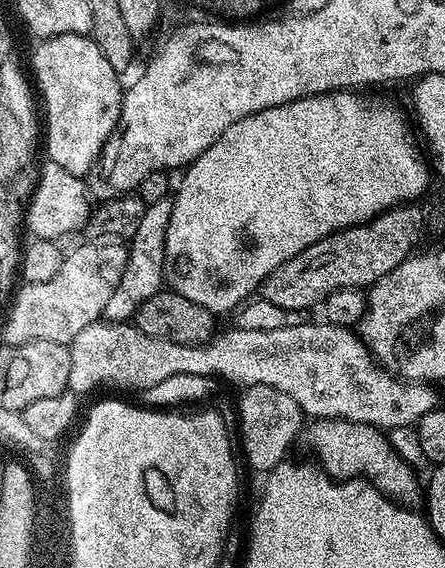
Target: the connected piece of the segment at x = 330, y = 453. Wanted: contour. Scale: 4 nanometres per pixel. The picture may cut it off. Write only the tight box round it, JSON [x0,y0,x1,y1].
[305,418,421,506]

